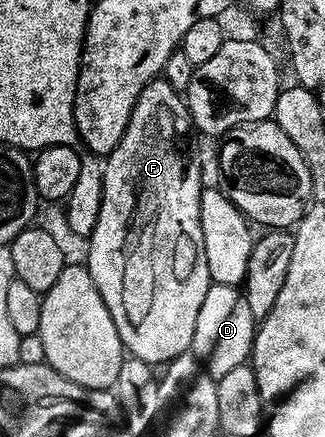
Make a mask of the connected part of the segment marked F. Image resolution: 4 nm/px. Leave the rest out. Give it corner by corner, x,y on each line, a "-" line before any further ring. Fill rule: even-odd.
156,78
149,81
141,90
137,102
133,106
133,114
125,126
125,134
121,142
112,152
108,152
103,164
103,197
101,198
100,212
97,214
96,225
93,226
87,244
87,260
85,266
113,318
113,326
117,326
117,334
121,338
124,349
132,357
143,359
152,366
166,366
173,358
188,351
193,342
193,330
197,326
197,314
201,310
201,302
205,302
205,294
212,286
209,274
209,262
205,262
205,234
201,234
201,194
205,187
203,172
191,153
191,111
187,108
187,101
181,95
180,89
170,84
166,78

